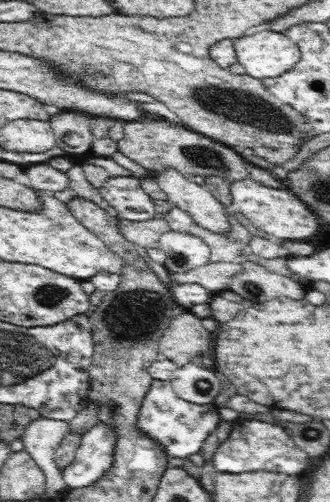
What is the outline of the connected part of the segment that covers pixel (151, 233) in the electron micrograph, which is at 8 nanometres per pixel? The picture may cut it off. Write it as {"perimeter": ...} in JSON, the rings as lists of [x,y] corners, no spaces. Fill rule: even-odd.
{"perimeter":[[[158,216],[145,221],[131,221],[118,218],[118,225],[121,233],[130,242],[146,249],[159,248],[162,234],[171,229],[164,218],[158,218]]]}

